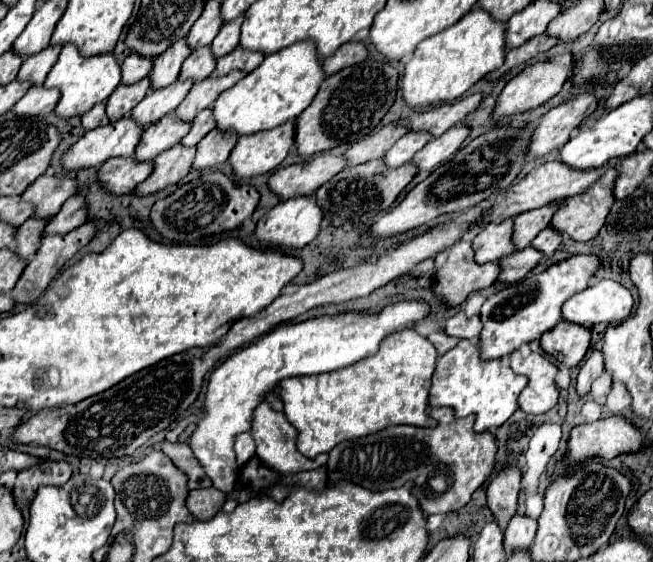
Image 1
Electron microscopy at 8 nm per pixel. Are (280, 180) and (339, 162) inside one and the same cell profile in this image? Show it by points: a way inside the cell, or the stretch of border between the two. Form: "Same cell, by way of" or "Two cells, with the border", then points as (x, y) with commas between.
Same cell, by way of (286, 183)

